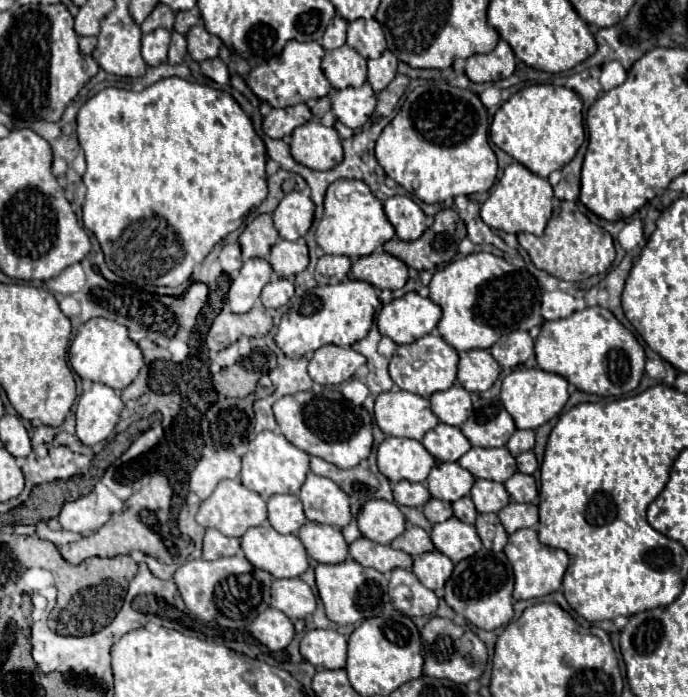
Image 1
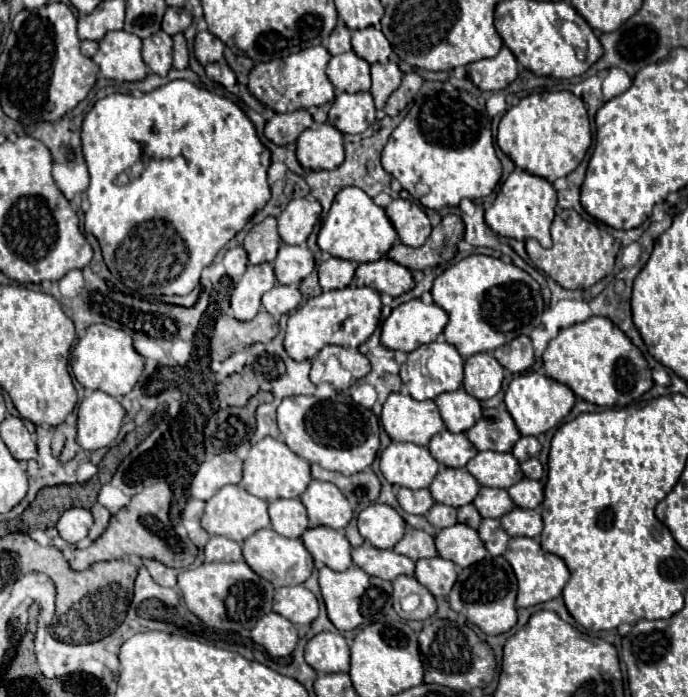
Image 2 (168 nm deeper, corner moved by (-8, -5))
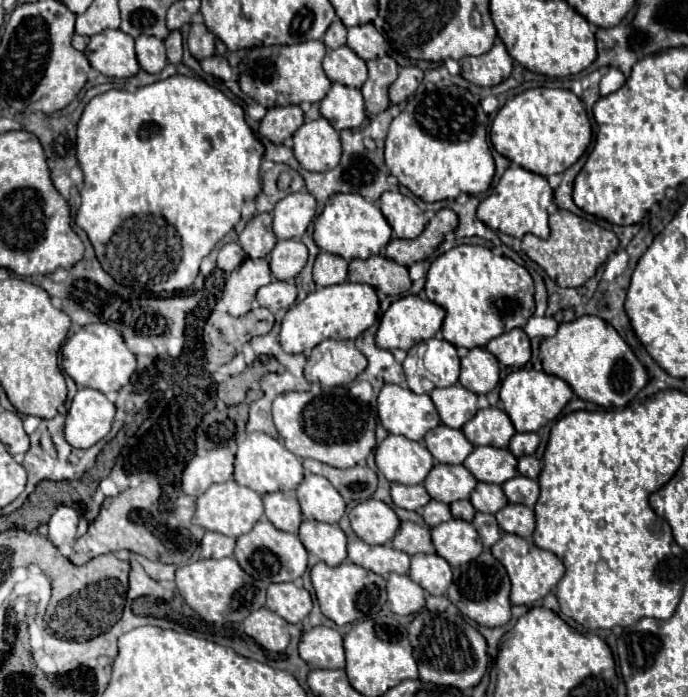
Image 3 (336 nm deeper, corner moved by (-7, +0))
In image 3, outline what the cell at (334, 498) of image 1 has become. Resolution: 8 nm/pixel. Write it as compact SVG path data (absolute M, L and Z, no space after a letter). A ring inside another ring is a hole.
M306 473L302 483L296 487L296 497L306 519L312 517L324 523L338 523L346 511L342 495L322 475Z

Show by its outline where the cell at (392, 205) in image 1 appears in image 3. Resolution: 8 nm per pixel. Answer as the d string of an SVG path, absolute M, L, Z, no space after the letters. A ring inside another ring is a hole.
M386 191L380 197L380 211L400 239L414 239L424 231L426 219L422 209L398 191Z

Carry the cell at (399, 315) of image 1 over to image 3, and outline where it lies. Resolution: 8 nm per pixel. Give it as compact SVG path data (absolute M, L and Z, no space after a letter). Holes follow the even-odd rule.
M418 295L400 297L382 315L380 327L378 327L378 333L376 333L376 345L380 349L404 349L404 351L408 351L416 343L434 337L436 331L442 327L444 315L446 313L442 311L442 307L438 307L436 303L430 303L430 301L420 299Z

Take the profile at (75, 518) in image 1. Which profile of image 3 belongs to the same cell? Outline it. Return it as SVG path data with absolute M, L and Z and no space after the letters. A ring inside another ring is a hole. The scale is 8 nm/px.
M60 505L48 521L48 539L56 547L60 547L62 543L72 543L76 539L78 519L80 519L80 513L76 509Z

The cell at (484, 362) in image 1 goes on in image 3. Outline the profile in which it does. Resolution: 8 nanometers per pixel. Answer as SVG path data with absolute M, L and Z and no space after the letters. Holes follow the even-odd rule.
M484 347L470 349L468 355L462 359L460 385L464 385L468 391L482 395L490 393L498 385L498 381L500 381L498 359Z

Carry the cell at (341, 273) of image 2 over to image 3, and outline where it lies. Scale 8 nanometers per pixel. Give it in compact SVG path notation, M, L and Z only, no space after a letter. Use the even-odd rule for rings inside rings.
M320 251L320 255L314 261L316 285L338 285L338 283L346 281L346 275L348 275L348 261L346 259L326 253L326 251Z

